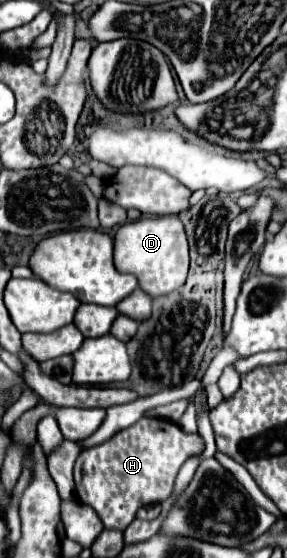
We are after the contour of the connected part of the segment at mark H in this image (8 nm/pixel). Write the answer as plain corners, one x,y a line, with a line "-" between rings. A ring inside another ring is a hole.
142,417
112,439
78,455
74,463
76,495
82,503
96,509
106,529
124,531
142,505
162,503
172,495
182,463
202,451
204,439
198,433
186,433
168,419

